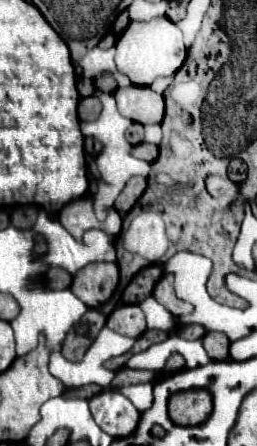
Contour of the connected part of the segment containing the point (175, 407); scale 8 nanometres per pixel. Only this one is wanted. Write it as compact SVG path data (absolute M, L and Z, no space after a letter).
M206 390L176 392L168 400L168 416L178 426L198 426L212 412L212 396Z

